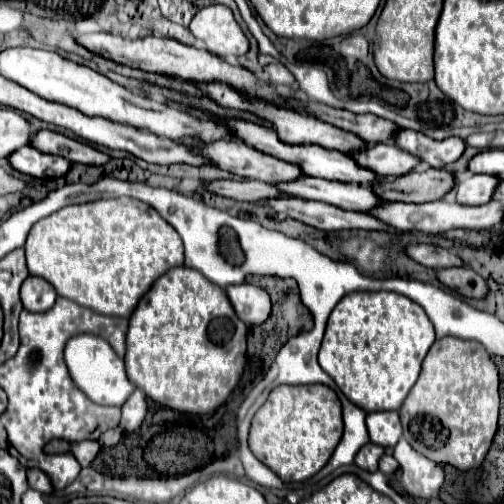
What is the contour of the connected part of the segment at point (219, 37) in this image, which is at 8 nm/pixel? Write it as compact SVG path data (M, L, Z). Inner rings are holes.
M223 4L201 8L193 16L189 30L195 38L205 42L211 54L241 56L249 50L249 42L235 22L233 12Z

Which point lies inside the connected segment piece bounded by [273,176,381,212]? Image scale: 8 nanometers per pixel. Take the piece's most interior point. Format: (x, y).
(346, 195)

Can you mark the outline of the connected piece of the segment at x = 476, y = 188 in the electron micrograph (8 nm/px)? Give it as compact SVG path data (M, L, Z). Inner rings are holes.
M471 174L469 178L455 184L455 198L459 204L481 206L491 200L491 194L497 186L499 178L487 174Z

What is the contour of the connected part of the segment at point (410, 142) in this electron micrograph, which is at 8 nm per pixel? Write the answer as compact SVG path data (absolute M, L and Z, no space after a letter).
M397 130L393 144L431 164L433 168L445 168L447 164L455 162L465 150L465 142L461 138L445 138L437 142L415 130Z

